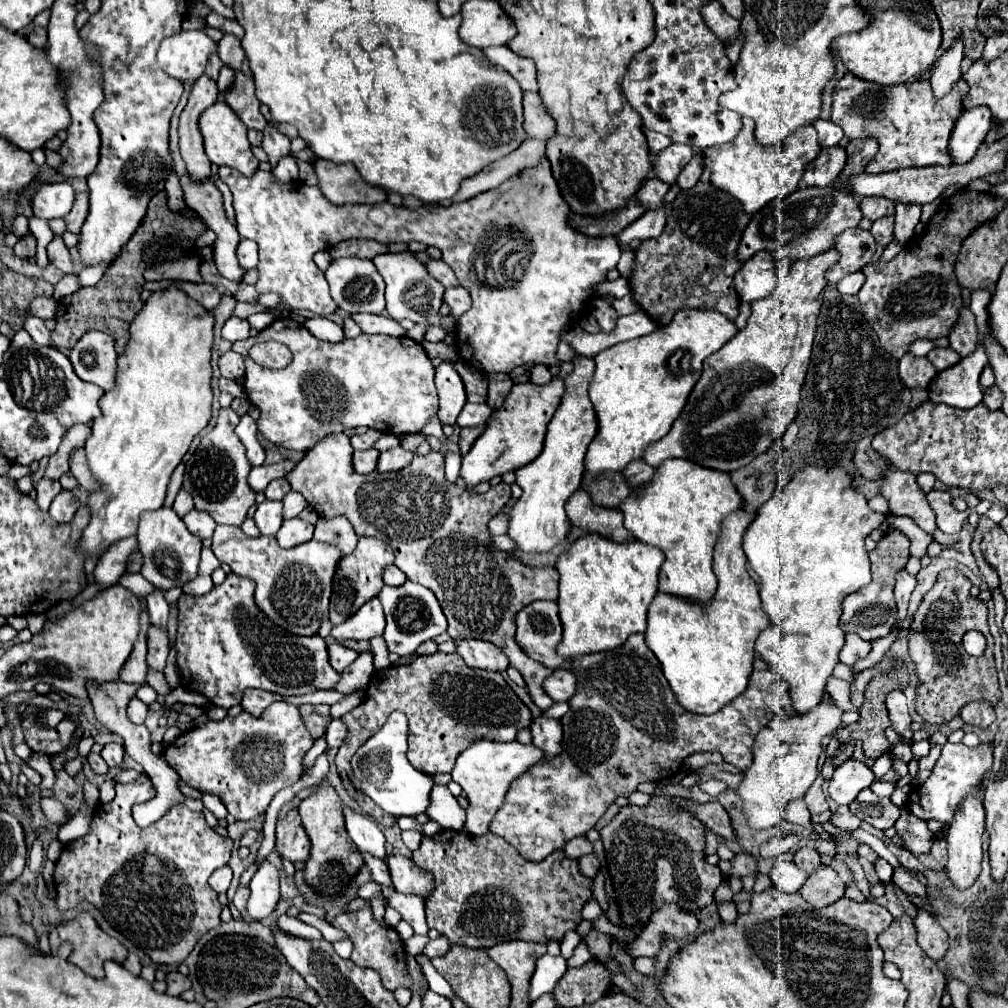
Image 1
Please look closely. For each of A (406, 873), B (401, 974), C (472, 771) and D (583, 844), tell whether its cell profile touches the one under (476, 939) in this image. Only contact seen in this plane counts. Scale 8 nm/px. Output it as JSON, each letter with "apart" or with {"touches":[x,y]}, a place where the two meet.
{"A":{"touches":[428,871]},"B":"apart","C":{"touches":[477,834]},"D":{"touches":[568,856]}}

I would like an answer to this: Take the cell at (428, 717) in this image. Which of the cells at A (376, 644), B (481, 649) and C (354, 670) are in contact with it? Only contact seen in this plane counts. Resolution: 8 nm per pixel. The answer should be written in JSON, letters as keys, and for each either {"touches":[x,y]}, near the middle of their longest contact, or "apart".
{"A":{"touches":[383,668]},"B":{"touches":[474,668]},"C":{"touches":[369,679]}}

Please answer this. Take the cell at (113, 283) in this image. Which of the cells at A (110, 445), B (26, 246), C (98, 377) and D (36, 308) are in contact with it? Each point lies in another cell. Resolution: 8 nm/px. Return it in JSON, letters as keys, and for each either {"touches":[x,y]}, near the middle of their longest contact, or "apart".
{"A":{"touches":[129,327]},"B":"apart","C":{"touches":[101,332]},"D":{"touches":[56,309]}}

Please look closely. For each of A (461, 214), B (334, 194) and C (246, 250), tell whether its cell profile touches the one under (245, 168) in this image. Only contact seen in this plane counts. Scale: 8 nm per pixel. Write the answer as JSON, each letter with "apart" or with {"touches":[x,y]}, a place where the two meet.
{"A":{"touches":[239,171]},"B":"apart","C":"apart"}

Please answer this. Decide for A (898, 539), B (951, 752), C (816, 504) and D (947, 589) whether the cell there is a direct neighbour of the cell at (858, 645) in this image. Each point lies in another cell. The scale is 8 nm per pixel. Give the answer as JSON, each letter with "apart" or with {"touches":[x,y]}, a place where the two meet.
{"A":{"touches":[862,639]},"B":"apart","C":{"touches":[840,652]},"D":"apart"}

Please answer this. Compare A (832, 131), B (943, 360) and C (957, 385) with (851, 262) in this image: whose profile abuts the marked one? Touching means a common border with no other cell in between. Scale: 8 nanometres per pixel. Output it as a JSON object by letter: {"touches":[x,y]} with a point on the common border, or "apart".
{"A":"apart","B":"apart","C":"apart"}

